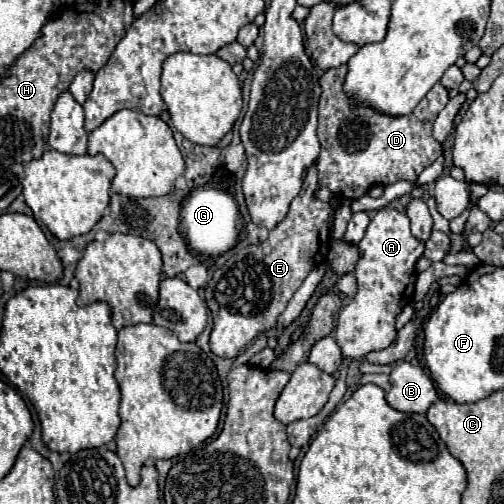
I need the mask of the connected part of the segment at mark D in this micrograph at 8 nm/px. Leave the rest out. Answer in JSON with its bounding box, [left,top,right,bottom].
[315,66,449,200]

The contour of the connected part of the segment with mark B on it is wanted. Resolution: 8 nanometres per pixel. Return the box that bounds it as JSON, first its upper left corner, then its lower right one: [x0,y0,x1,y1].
[387,362,437,414]

